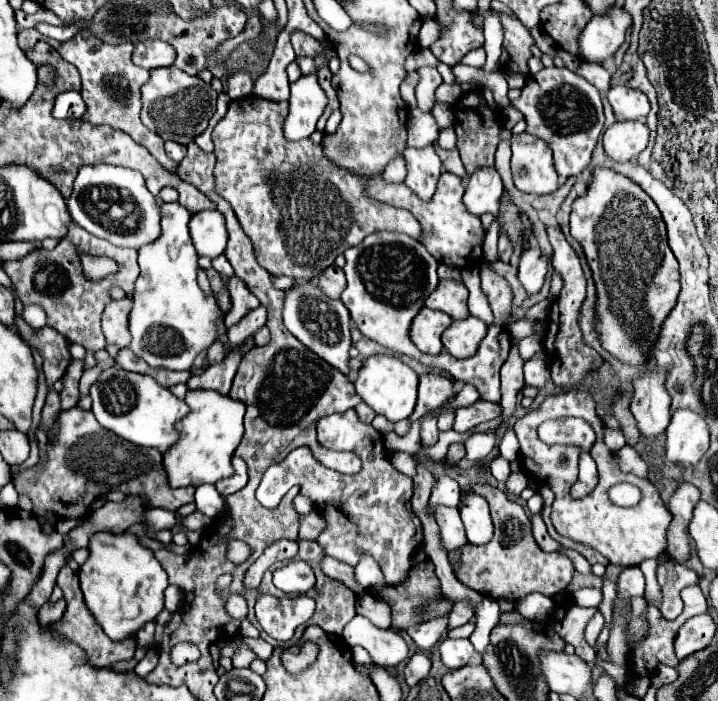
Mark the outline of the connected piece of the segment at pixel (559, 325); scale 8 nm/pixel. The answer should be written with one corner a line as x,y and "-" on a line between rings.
549,224
547,226
547,234
549,234
549,242
553,246
553,268
561,274
565,286
559,294
557,300
553,300
551,310
549,310
549,318
547,318
547,332
545,332
545,352
547,356
551,356
551,378
557,386
561,388
571,388
575,384
579,384
587,372
595,370
601,366
601,356
583,344
581,338
581,328
579,328
579,308
585,300
585,278
583,278
583,270
581,270
581,262
575,254
575,250
569,246
569,242
565,240
561,228
557,224

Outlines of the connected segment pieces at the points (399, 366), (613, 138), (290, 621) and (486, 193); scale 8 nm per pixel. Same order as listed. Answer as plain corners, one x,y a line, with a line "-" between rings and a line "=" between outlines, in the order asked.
377,354
377,356
369,356
363,362
359,376
355,380
355,388
361,400
369,404
377,414
385,416
391,422
399,422
409,418
415,410
417,382
419,382
419,376
405,362
401,362
391,354
=
623,120
615,122
603,132
605,154
615,162
635,160
649,140
649,128
643,120
=
259,592
255,614
261,626
275,640
289,640
299,624
305,624
312,617
315,601
308,596
275,598
267,592
=
481,168
471,174
469,184
465,188
463,204
475,216
481,216
485,212
497,214
501,196
503,196
503,182
497,170

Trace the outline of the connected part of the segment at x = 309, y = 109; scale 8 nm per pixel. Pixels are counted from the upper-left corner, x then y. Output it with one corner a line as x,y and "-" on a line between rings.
317,74
301,76
291,84
289,114
283,122
287,140
303,140
315,132
315,124
327,106
327,96
317,82

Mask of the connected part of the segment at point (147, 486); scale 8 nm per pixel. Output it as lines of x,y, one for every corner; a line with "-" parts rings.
79,406
59,412
55,420
55,440
51,438
47,444
47,462
19,472
13,484
19,494
31,498
33,514
43,520
47,520
47,514
81,520
91,514
97,498
113,490
141,496
149,508
179,510
181,506
195,502
195,488
169,488
159,450
141,448
115,436
97,424
91,410

